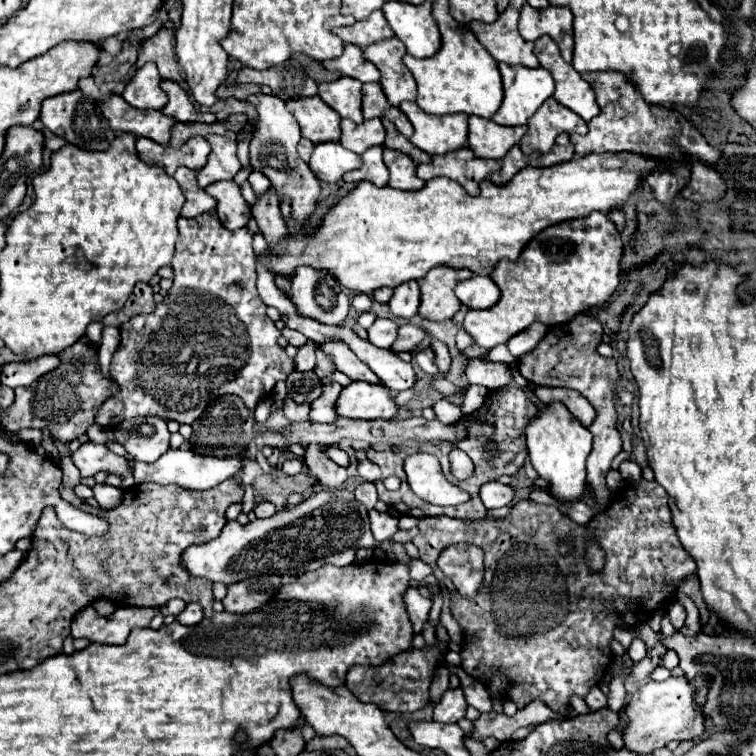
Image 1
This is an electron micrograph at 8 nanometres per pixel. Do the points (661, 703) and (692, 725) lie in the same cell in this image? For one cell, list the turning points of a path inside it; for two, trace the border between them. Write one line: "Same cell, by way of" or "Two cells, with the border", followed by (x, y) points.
Same cell, by way of (670, 712)

